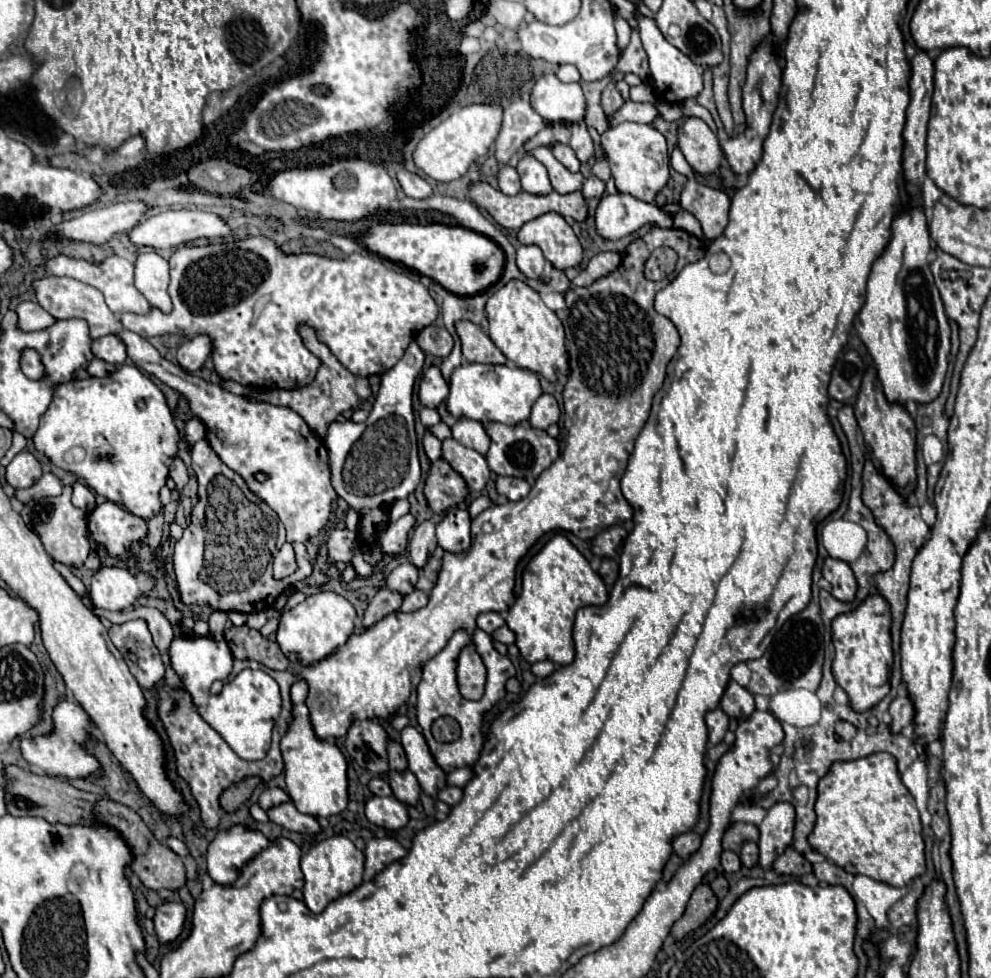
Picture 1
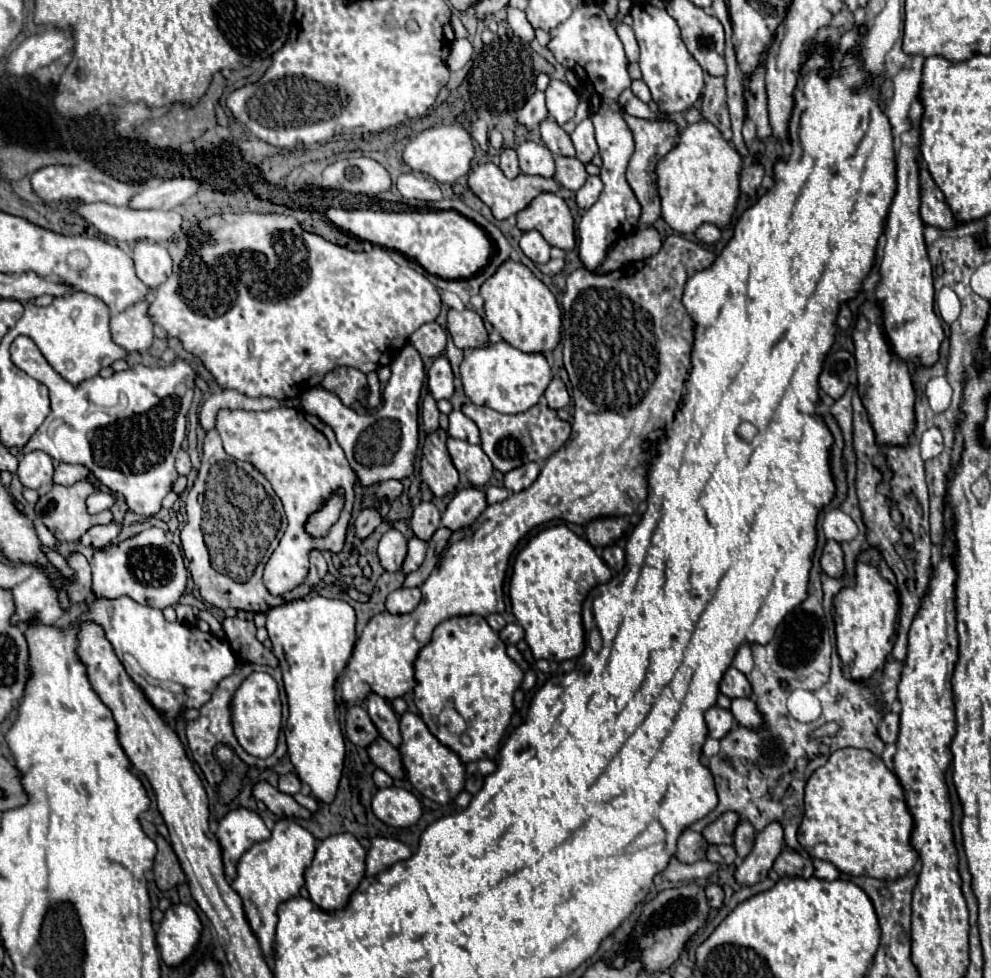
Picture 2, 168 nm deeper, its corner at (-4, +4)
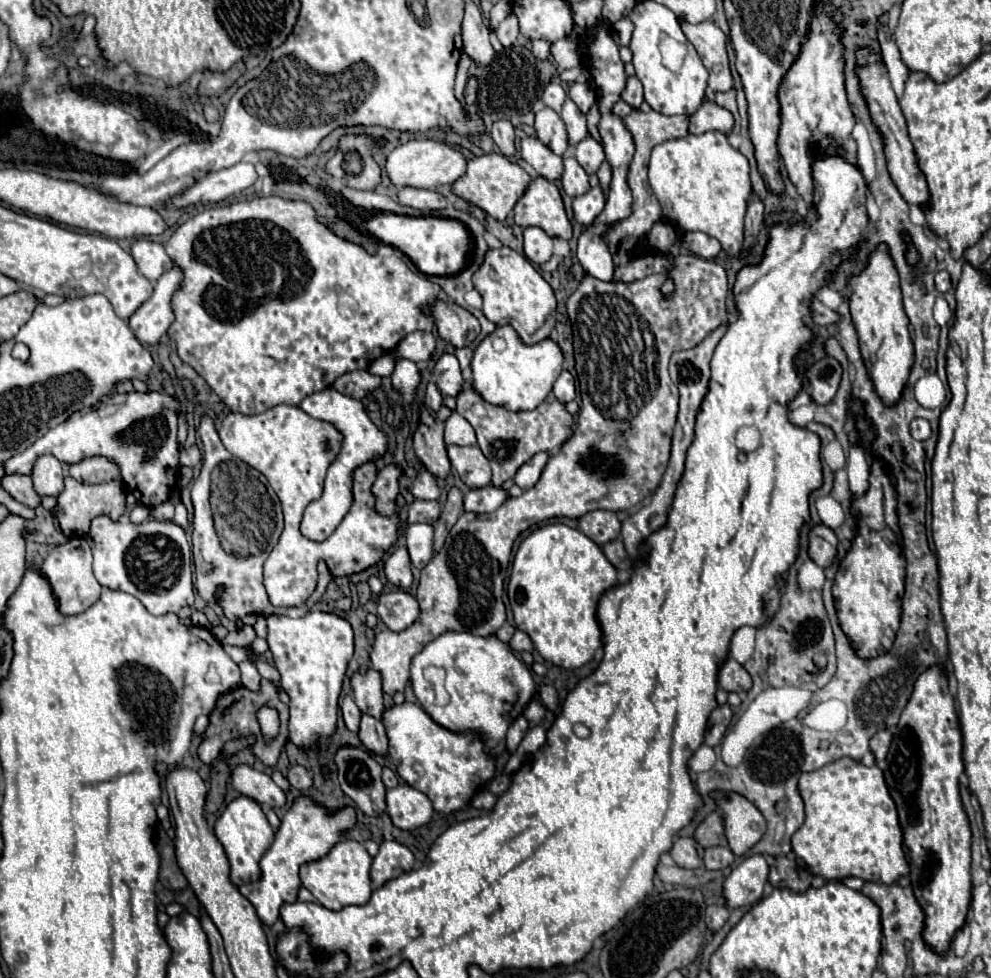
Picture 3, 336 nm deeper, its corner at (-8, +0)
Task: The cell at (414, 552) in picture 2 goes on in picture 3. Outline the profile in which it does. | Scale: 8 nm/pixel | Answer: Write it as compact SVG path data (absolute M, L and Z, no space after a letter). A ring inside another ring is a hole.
M413 523L407 527L405 537L411 563L417 569L423 569L433 557L433 525Z

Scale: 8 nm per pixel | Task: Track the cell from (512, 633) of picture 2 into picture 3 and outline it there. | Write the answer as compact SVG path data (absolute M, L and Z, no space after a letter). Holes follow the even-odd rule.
M515 631L515 635L513 635L513 639L509 641L509 645L511 645L511 649L515 649L515 651L533 651L533 643L531 643L529 635L523 633L523 631Z

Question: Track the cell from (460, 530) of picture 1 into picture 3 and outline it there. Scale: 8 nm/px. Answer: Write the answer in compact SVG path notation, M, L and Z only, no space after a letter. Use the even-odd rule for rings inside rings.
M487 485L481 489L469 489L465 495L465 511L473 513L493 513L509 497L509 491L503 487Z

